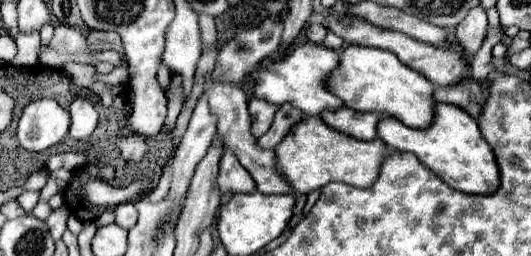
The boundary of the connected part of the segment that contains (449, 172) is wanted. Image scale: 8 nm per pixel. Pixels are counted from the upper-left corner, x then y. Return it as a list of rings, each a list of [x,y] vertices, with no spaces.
[[[435,102],[435,116],[429,128],[409,128],[397,118],[385,116],[377,124],[377,136],[391,148],[399,152],[413,152],[421,164],[427,164],[447,186],[467,192],[467,194],[487,194],[495,192],[499,186],[499,168],[495,156],[481,136],[477,122],[461,108],[453,104]]]

